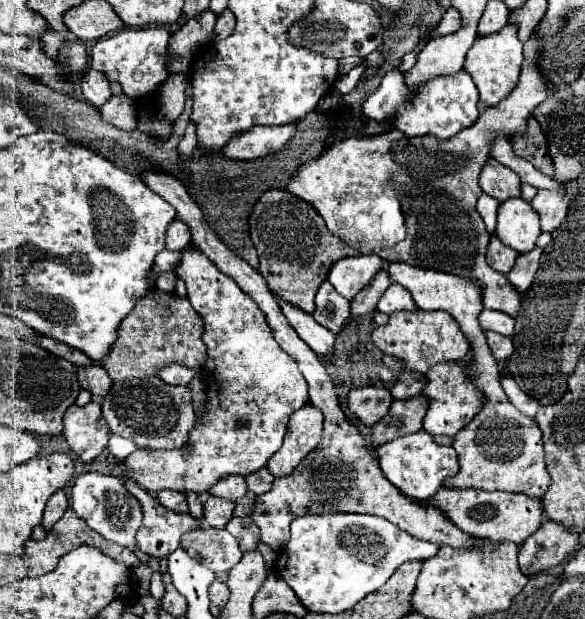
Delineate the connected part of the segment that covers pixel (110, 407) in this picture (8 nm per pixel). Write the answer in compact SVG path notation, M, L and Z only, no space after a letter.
M159 377L113 383L109 395L105 395L105 399L101 401L101 407L111 433L127 437L143 449L181 449L195 425L189 389L173 387Z

